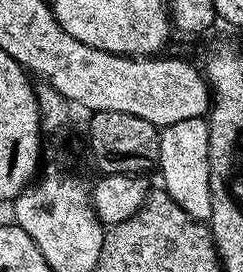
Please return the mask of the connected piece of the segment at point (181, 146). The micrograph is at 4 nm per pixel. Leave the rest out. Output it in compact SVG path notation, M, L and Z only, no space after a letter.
M205 117L182 119L180 123L171 123L160 130L159 159L161 181L164 192L191 219L205 223L211 215L211 190L208 183L209 173L209 122Z

